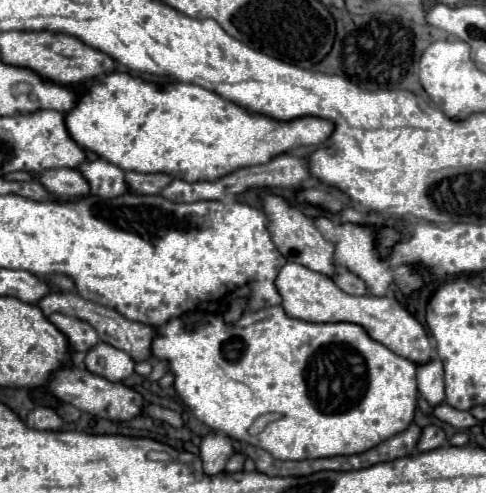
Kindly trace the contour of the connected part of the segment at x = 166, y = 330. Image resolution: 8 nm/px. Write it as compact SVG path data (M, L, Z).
M278 305L278 307L260 309L254 313L244 313L236 323L226 323L220 315L206 315L204 321L194 325L194 327L188 327L182 319L170 319L168 323L154 327L154 331L156 331L156 335L152 339L152 357L168 361L168 369L174 375L174 389L176 389L178 397L196 415L196 419L200 419L202 423L206 423L214 431L222 431L222 433L230 435L232 439L238 439L242 443L250 443L254 447L262 447L264 451L270 451L270 455L274 455L280 461L302 461L302 459L364 453L364 451L372 449L374 445L386 441L388 437L404 431L414 419L414 409L416 409L416 399L418 399L416 363L412 363L406 357L392 353L388 347L374 341L362 325L348 323L348 321L342 321L342 323L308 323L302 319L288 317L284 313L284 309Z

